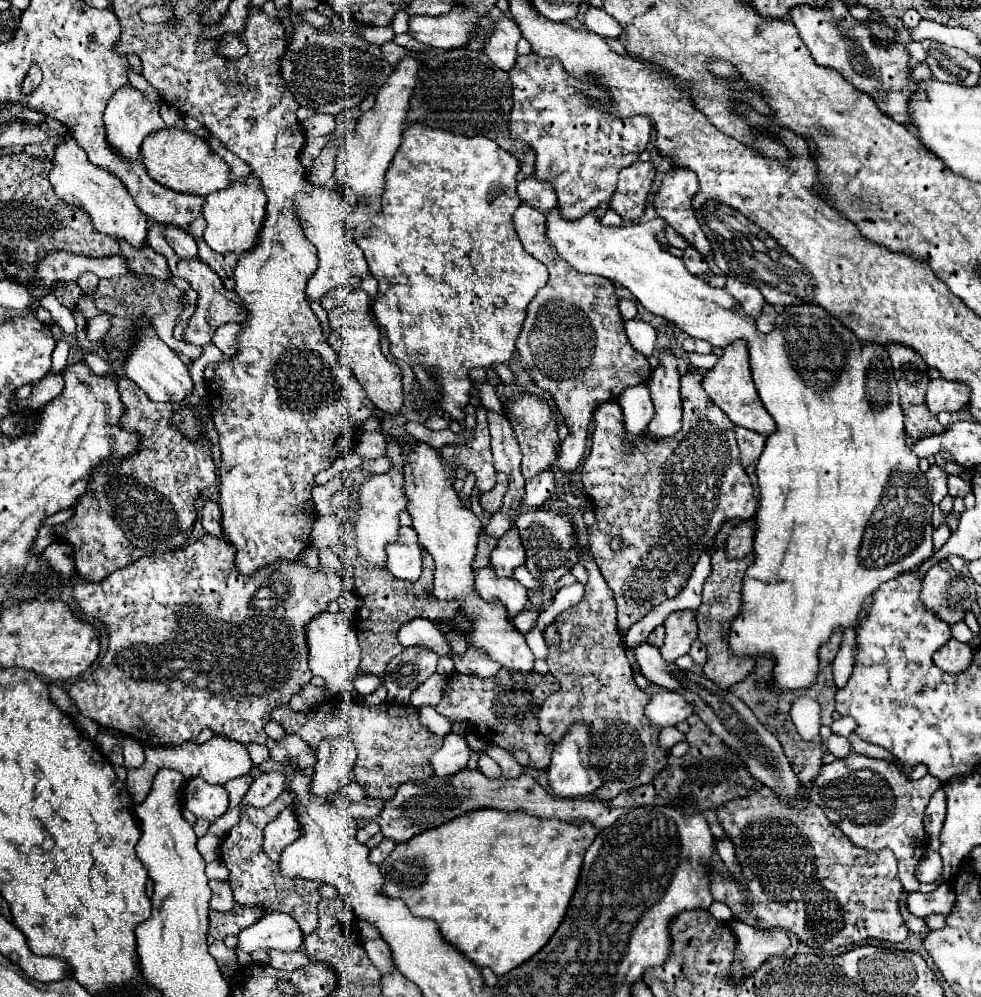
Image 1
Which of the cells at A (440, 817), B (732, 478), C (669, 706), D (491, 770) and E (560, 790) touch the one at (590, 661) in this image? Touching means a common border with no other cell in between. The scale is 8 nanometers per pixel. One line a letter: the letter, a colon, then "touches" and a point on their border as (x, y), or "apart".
A: touches (598, 799)
B: touches (597, 564)
C: touches (647, 717)
D: apart
E: touches (589, 753)

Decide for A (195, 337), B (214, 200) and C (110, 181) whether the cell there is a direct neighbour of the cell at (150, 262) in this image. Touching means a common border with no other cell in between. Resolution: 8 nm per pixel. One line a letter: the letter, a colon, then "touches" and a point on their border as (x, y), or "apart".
A: touches (161, 254)
B: apart
C: touches (132, 245)

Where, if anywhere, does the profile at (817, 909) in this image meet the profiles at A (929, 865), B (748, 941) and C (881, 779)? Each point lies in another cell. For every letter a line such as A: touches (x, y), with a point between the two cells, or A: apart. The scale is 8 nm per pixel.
A: apart
B: touches (759, 928)
C: touches (857, 846)

